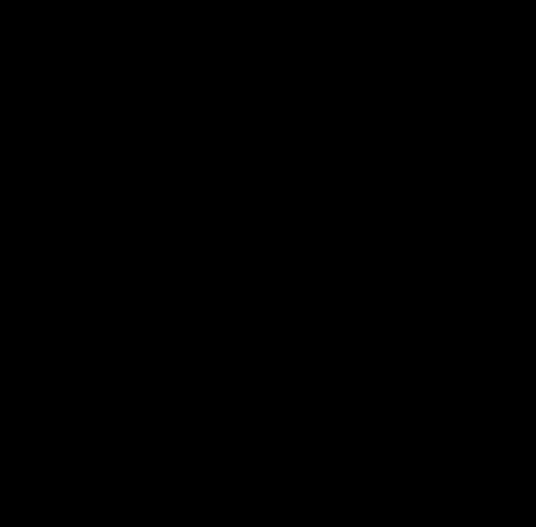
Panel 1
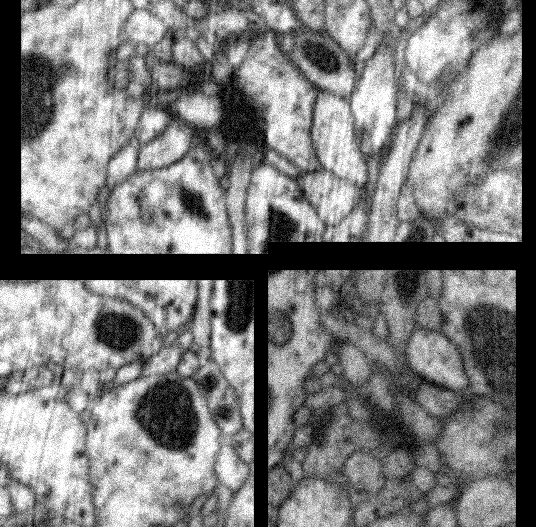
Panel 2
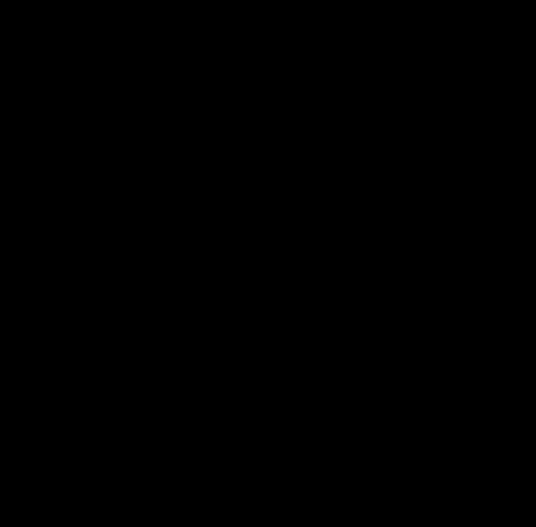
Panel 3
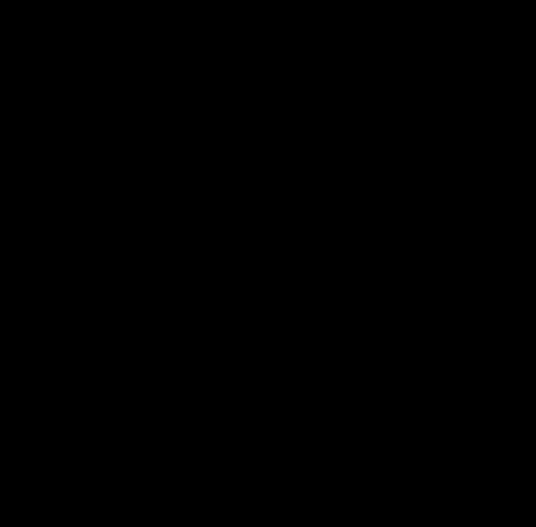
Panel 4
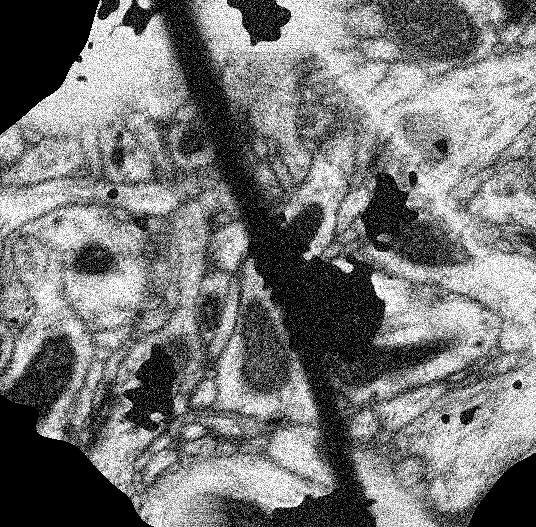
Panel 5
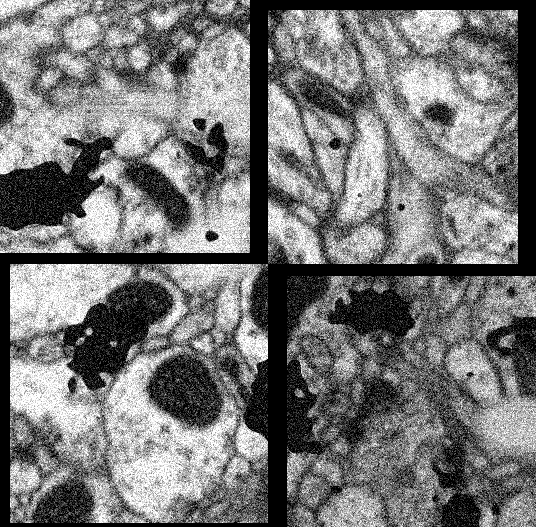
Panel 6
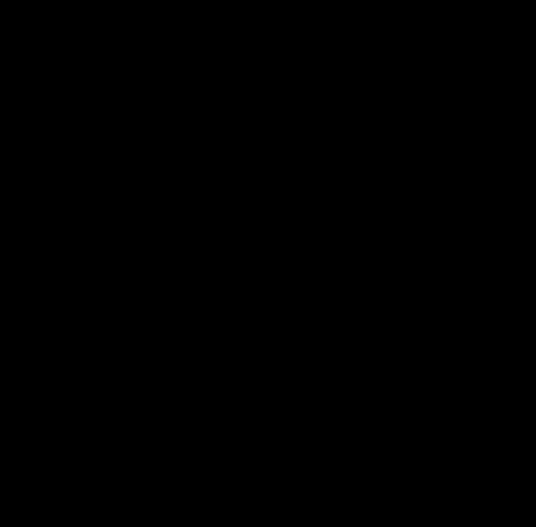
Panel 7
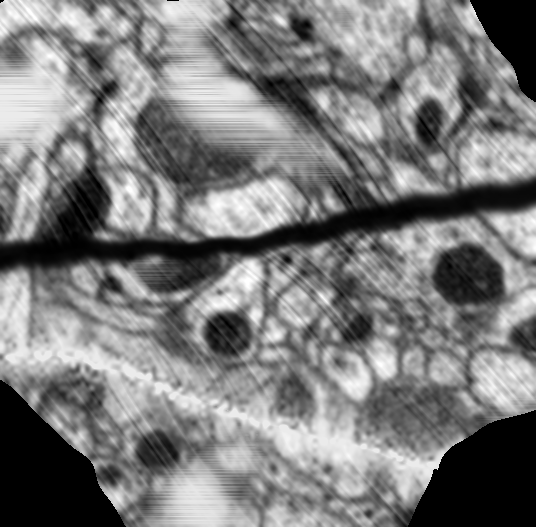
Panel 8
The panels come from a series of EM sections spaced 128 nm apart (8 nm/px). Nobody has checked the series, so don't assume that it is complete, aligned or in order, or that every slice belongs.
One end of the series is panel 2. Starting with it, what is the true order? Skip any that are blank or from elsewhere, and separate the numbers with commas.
2, 6, 5, 8

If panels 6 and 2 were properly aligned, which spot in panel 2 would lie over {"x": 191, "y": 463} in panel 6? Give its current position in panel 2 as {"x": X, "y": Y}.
{"x": 166, "y": 489}

